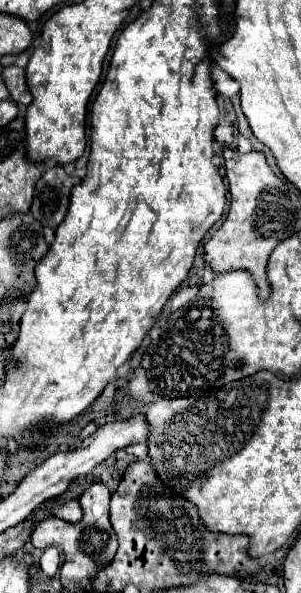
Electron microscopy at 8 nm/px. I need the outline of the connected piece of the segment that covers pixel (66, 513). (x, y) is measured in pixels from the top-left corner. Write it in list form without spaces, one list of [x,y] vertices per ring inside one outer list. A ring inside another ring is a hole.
[[[78,496],[64,504],[57,504],[50,510],[50,514],[56,516],[56,518],[60,518],[60,520],[72,522],[72,524],[80,522],[82,520],[82,508],[78,504]]]

